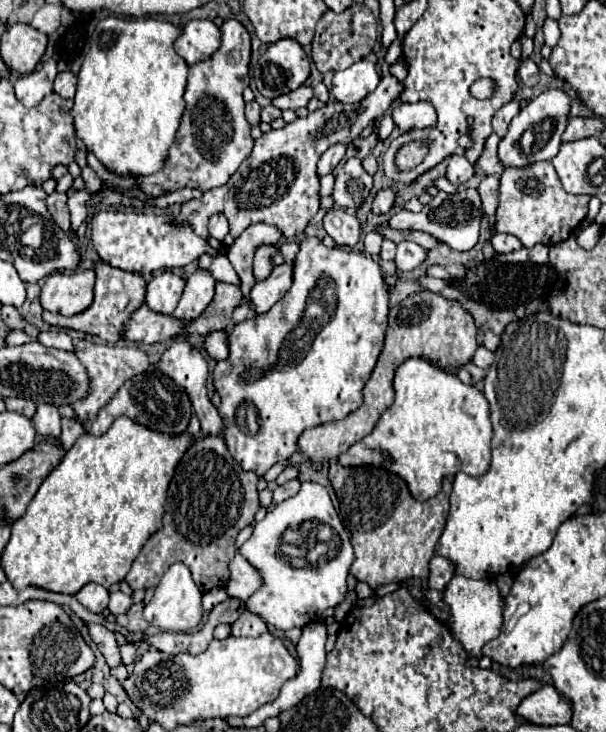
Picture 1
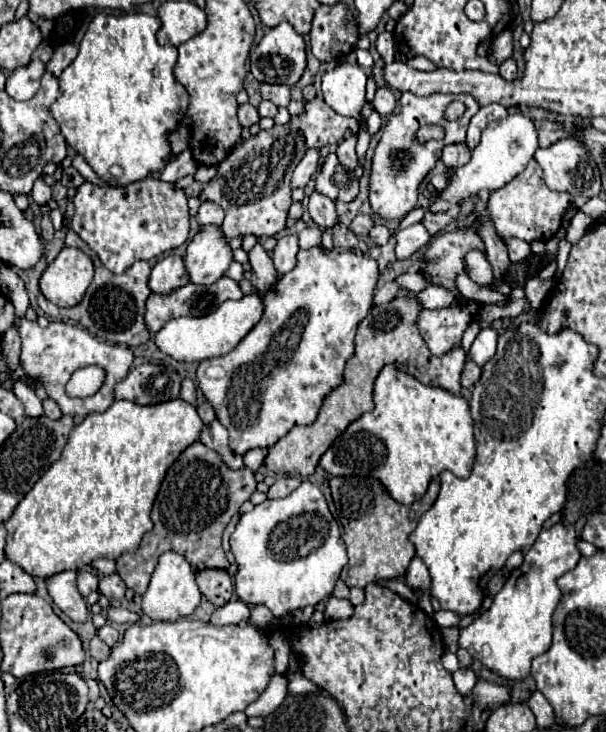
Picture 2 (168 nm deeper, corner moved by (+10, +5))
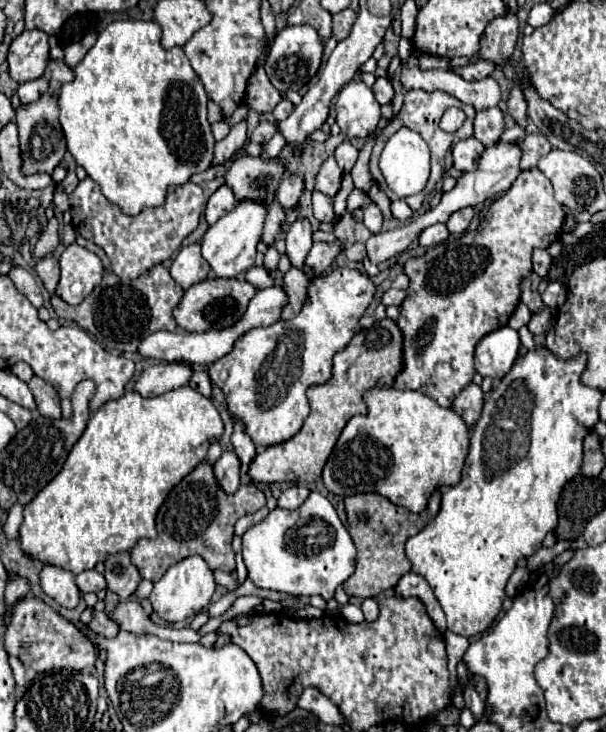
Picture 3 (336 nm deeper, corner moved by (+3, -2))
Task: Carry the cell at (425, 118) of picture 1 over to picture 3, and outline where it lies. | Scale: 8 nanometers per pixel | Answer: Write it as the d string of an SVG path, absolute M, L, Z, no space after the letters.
M379 77L375 81L375 85L373 85L373 95L379 101L379 105L389 105L395 99L395 89L393 89L393 85L391 85L389 79L381 79Z

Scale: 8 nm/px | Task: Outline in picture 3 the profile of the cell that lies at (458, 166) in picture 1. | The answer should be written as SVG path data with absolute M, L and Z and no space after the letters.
M475 137L463 139L453 147L453 167L459 171L475 171L477 169L477 159L485 145L477 141Z

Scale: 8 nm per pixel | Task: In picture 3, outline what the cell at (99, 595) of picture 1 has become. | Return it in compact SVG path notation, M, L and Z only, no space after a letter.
M95 569L91 571L83 571L77 575L77 585L81 589L81 593L97 593L101 589L107 589L107 583L105 583L105 577L99 575Z

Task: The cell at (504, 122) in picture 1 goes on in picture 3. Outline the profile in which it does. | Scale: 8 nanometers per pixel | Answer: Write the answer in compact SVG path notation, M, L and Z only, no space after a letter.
M499 107L479 111L475 117L475 137L483 145L493 145L505 131L505 115Z

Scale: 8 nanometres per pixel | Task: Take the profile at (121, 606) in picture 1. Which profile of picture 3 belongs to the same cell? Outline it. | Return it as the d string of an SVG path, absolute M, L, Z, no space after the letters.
M121 553L121 555L111 555L107 561L105 561L105 579L107 579L107 589L117 593L123 601L127 601L141 577L139 577L139 571L133 567L133 563L129 561L129 553Z

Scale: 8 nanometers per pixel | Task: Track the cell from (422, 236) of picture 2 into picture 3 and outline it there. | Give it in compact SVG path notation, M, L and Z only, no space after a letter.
M437 223L433 227L427 227L421 235L419 235L419 245L421 247L433 247L433 245L439 245L443 243L445 239L449 237L449 231L443 223Z

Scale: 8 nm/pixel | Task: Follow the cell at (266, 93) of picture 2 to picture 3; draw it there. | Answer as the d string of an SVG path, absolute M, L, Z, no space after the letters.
M257 67L249 79L247 99L245 99L247 105L253 107L257 113L267 113L267 111L273 111L273 107L283 99L285 97L271 85L271 81L267 81L265 69Z

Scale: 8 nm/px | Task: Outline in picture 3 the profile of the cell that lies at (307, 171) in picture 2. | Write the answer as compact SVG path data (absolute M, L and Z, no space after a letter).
M289 175L285 177L285 183L281 183L281 191L279 191L279 203L285 209L291 209L299 203L301 193L305 189L305 179L303 175Z

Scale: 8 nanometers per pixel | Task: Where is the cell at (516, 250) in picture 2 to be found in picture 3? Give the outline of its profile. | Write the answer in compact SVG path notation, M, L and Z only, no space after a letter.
M535 249L533 251L533 271L545 277L549 271L549 265L551 265L551 255L545 249Z

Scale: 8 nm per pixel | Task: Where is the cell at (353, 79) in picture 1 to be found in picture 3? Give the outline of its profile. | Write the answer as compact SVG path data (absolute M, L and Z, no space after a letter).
M351 81L339 91L335 113L343 135L349 139L367 137L377 129L381 119L381 105L363 81Z

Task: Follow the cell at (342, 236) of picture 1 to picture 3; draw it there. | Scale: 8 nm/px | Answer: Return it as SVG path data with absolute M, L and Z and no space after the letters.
M315 191L313 193L313 215L321 223L331 223L333 221L333 199L325 193Z

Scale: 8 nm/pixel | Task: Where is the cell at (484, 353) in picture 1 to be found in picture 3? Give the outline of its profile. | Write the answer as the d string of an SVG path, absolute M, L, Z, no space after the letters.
M511 327L491 331L477 343L475 369L483 377L501 379L501 375L505 375L505 371L509 371L509 367L513 365L519 345L519 333Z

